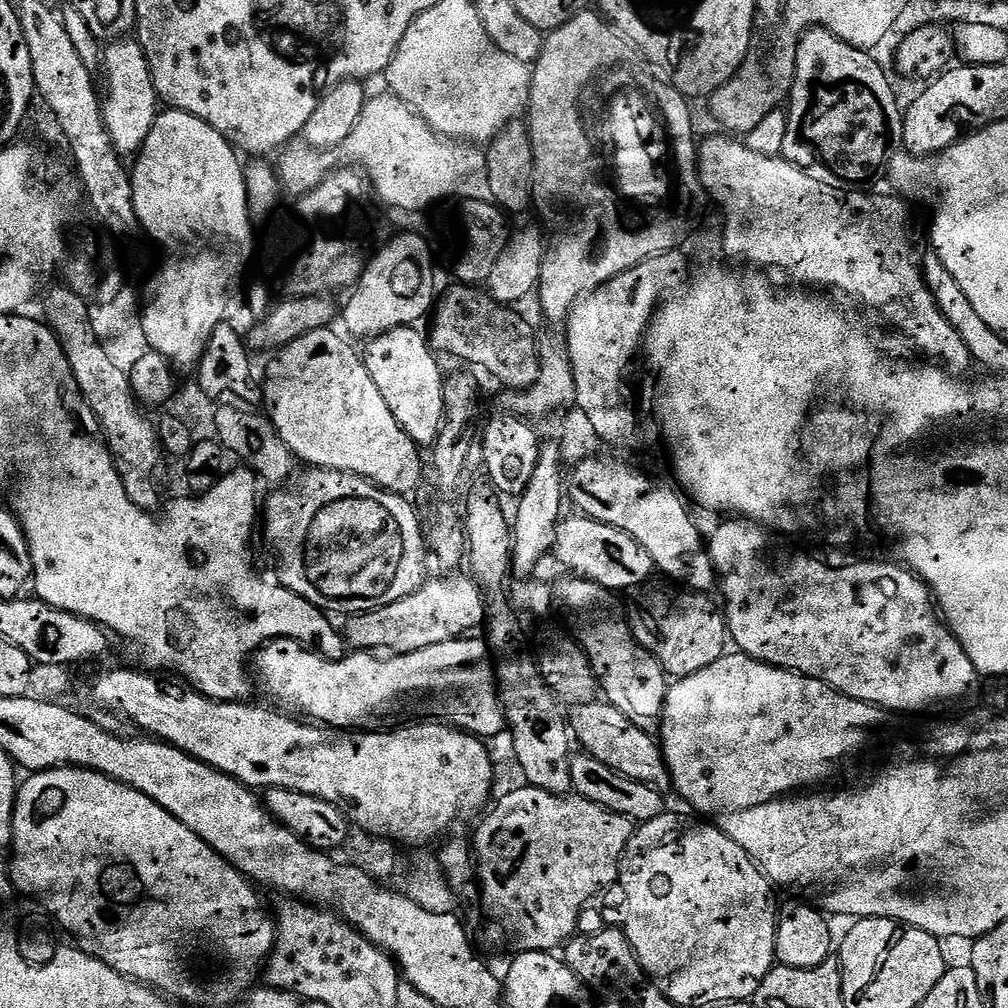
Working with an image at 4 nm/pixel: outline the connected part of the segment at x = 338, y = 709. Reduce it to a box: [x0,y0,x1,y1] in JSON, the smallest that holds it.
[250,638,506,738]

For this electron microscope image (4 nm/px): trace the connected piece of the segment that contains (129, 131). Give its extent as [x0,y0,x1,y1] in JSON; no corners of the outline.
[102,38,158,154]

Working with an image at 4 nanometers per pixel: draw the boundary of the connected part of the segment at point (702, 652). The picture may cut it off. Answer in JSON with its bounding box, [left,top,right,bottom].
[626,586,726,678]

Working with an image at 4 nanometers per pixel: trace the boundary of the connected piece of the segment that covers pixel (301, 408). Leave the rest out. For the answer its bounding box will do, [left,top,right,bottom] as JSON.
[262,327,421,494]

